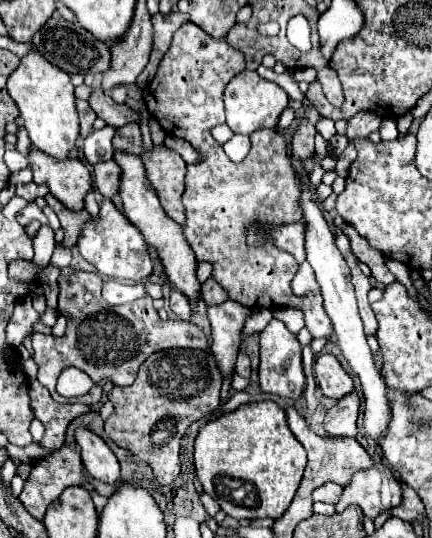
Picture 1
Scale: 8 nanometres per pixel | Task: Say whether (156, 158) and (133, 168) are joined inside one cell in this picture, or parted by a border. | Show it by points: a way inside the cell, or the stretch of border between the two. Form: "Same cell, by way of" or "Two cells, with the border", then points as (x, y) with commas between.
Two cells, with the border (141, 156), (142, 162), (146, 167), (148, 180), (156, 189), (166, 214), (183, 227)

